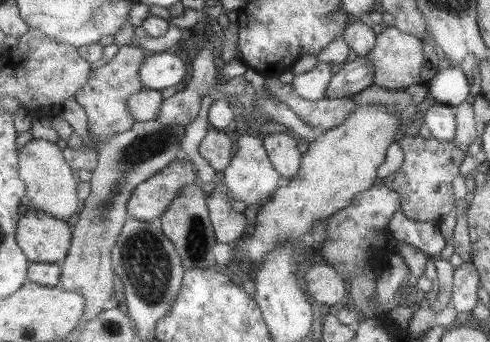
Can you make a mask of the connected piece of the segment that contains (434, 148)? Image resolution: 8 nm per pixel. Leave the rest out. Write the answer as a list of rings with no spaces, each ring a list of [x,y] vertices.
[[[425,133],[413,136],[405,135],[399,143],[404,151],[404,162],[391,177],[383,180],[386,186],[401,195],[403,214],[413,222],[423,225],[439,225],[453,210],[460,210],[464,202],[458,203],[453,191],[453,181],[459,177],[459,167],[465,161],[467,153],[461,151],[453,142],[439,141]]]

